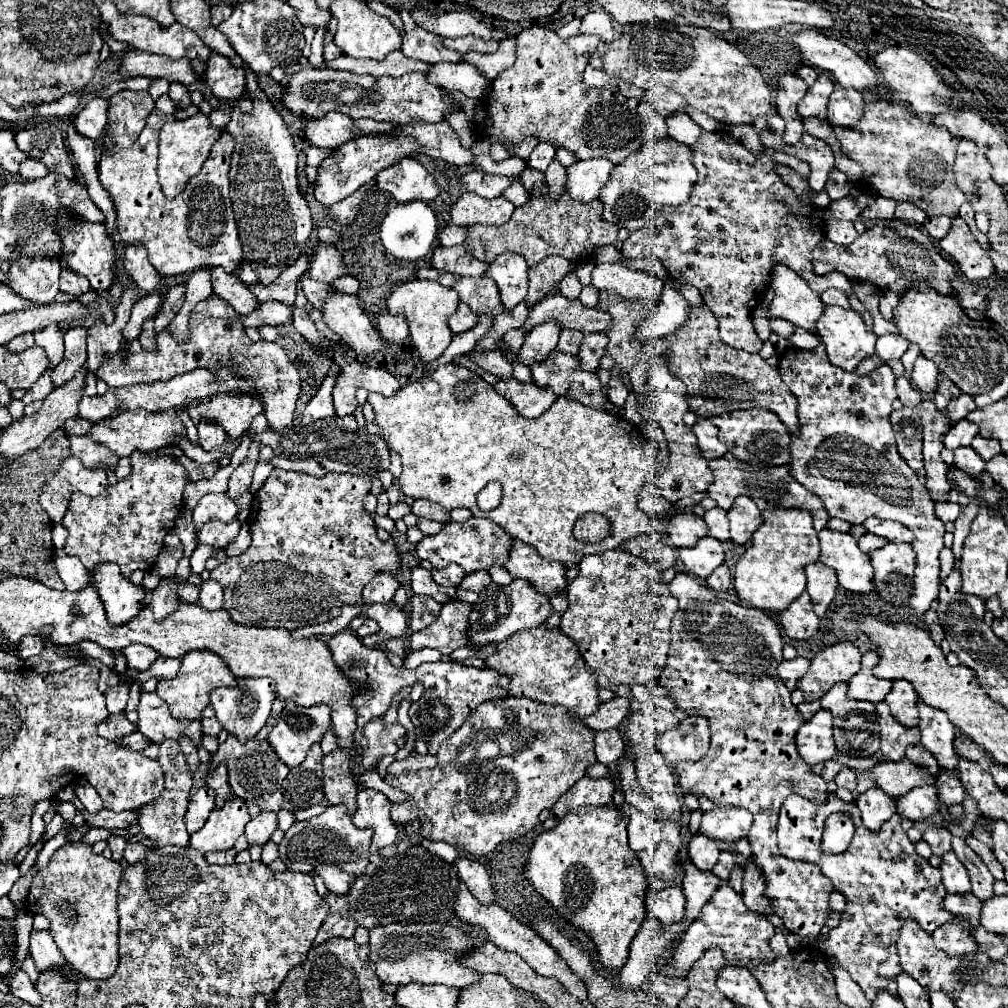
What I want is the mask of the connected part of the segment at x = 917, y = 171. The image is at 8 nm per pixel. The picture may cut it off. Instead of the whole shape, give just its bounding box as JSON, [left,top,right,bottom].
[832,101,966,217]

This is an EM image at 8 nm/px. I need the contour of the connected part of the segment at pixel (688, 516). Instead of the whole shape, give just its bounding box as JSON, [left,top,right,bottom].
[668,509,708,547]

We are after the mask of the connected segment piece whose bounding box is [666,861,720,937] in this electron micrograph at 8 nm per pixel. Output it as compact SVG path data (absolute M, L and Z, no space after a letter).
M690 861L684 863L682 891L686 895L686 915L684 915L684 921L666 927L672 933L672 937L680 935L690 925L690 921L694 921L700 915L700 909L712 897L712 893L718 889L718 883L720 883L720 879L712 871L704 873L704 871L696 869Z

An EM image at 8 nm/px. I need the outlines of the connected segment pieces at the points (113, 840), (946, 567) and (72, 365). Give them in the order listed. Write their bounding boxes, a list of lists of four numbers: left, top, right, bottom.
[[108,837,126,861],[940,547,954,581],[52,327,86,387]]

